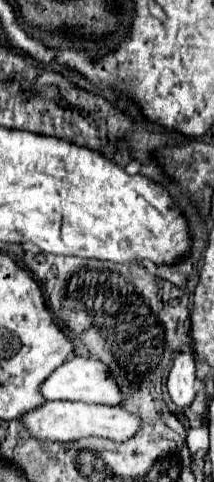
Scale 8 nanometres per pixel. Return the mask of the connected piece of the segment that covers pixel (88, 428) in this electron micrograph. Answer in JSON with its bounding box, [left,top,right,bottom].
[19,401,141,441]

